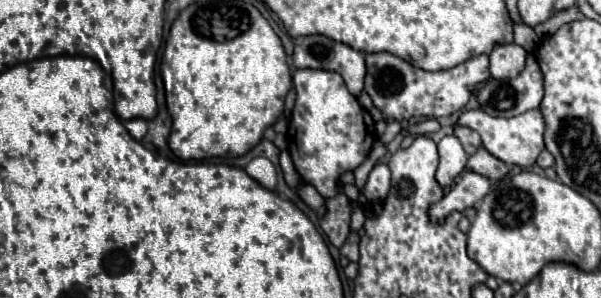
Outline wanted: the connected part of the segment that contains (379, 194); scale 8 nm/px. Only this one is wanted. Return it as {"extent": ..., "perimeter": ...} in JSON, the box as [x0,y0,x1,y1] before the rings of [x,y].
{"extent":[362,162,390,202],"perimeter":[[[380,162],[372,168],[362,194],[372,202],[382,202],[386,198],[388,190],[390,190],[390,170],[384,162]]]}

